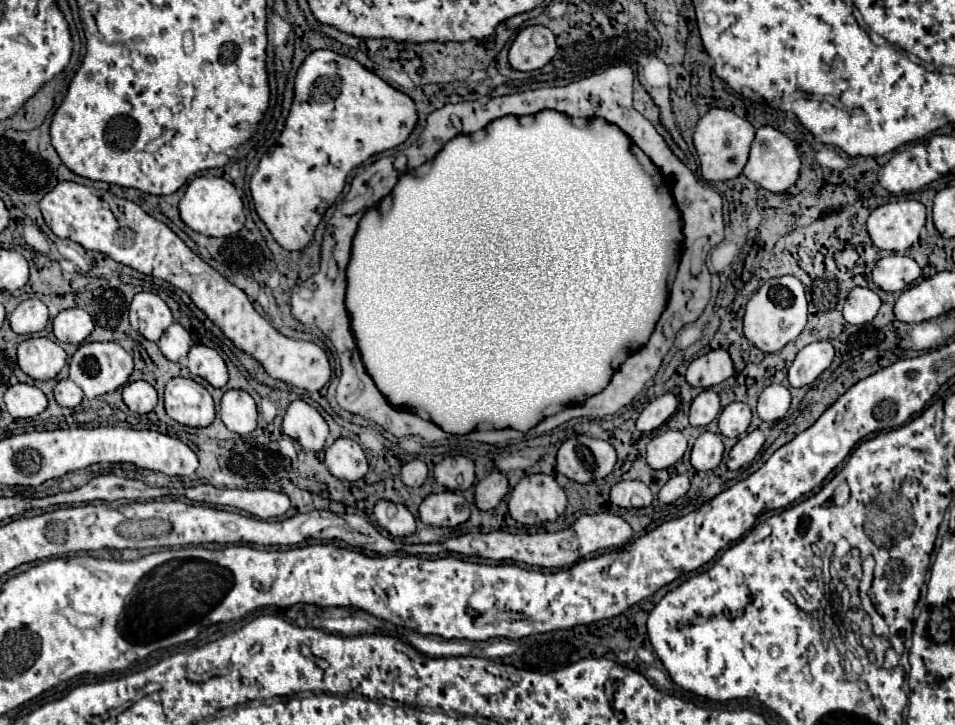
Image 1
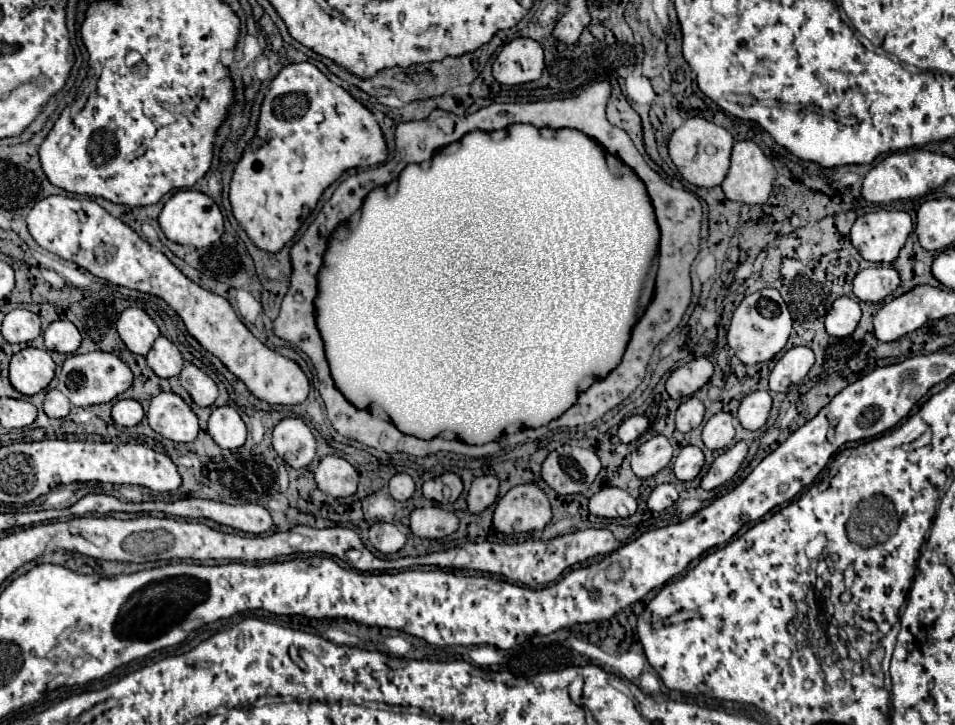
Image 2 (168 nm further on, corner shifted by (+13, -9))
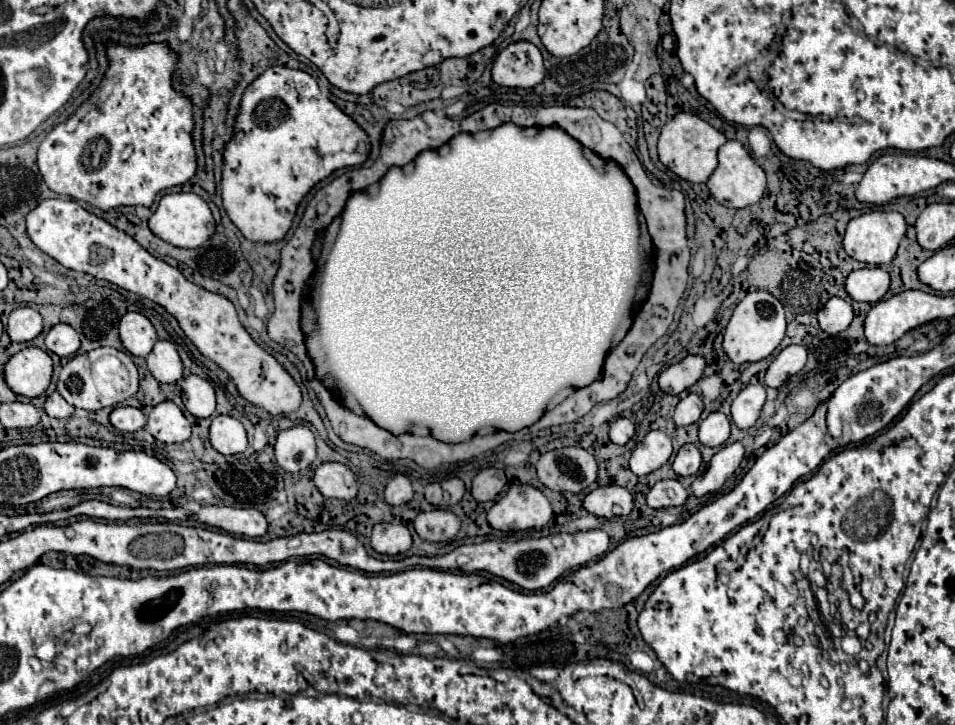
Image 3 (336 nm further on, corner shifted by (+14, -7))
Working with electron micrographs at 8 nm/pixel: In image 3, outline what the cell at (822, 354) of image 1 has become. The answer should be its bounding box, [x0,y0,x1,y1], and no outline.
[766,346,806,388]

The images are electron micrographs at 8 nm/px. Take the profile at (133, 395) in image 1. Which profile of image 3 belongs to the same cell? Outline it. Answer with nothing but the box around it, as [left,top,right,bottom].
[110,406,146,432]

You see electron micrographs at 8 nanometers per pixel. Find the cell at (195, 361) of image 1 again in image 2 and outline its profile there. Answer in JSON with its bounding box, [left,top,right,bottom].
[179,364,217,406]

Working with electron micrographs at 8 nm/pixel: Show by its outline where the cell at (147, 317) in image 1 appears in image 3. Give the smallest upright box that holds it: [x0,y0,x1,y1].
[120,312,158,356]

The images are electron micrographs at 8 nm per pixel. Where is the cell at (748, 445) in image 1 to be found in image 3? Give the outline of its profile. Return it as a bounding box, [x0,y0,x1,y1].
[690,442,744,496]

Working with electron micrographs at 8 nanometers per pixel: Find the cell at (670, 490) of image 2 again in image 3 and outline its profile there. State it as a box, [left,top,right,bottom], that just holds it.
[646,480,690,508]

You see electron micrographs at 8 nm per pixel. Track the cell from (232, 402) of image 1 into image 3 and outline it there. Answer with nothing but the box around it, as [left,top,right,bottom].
[210,416,246,456]

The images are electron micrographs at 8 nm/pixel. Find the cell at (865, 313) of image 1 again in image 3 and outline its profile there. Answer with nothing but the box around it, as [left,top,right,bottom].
[818,296,854,336]

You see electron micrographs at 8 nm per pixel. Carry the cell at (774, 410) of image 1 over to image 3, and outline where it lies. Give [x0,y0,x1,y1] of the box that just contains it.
[732,386,766,430]

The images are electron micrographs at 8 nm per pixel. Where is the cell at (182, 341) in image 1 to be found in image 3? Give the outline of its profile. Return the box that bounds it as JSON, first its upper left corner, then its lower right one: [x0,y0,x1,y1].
[146,340,182,384]

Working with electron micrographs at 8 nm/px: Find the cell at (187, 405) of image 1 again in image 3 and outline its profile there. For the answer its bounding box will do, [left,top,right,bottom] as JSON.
[146,402,190,444]

